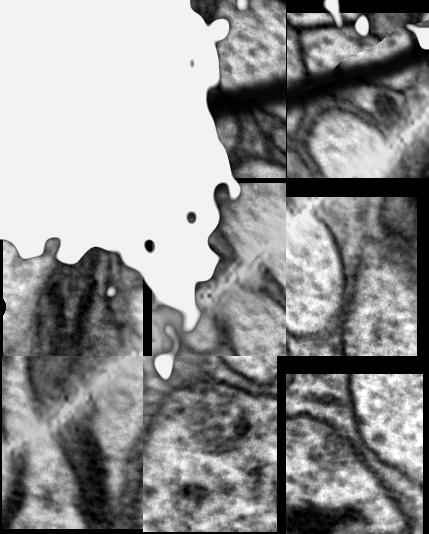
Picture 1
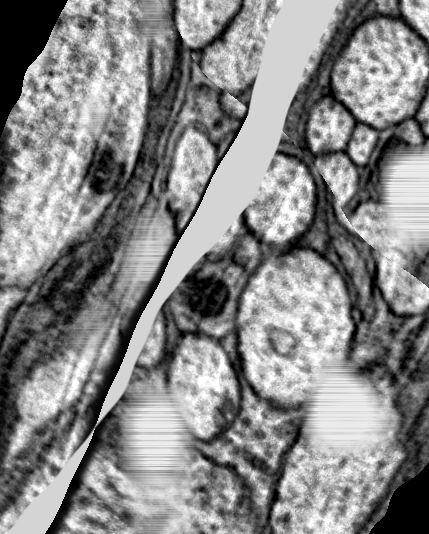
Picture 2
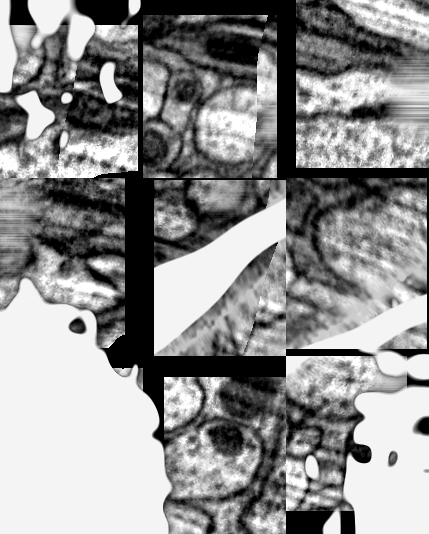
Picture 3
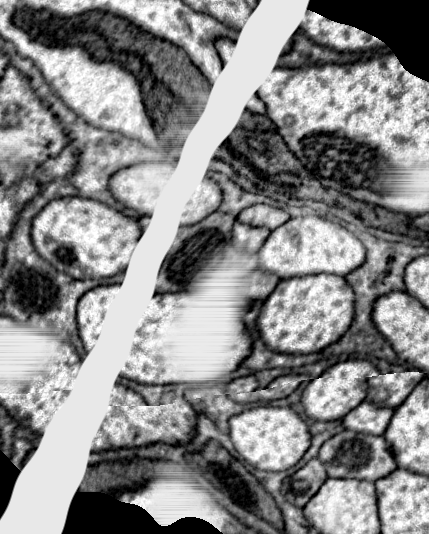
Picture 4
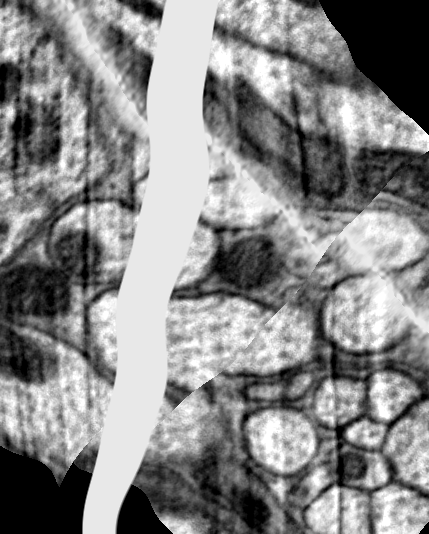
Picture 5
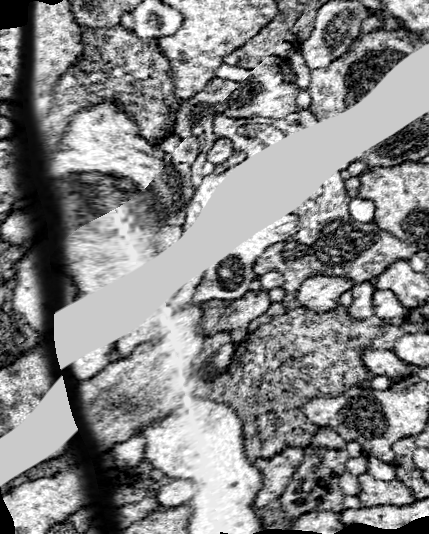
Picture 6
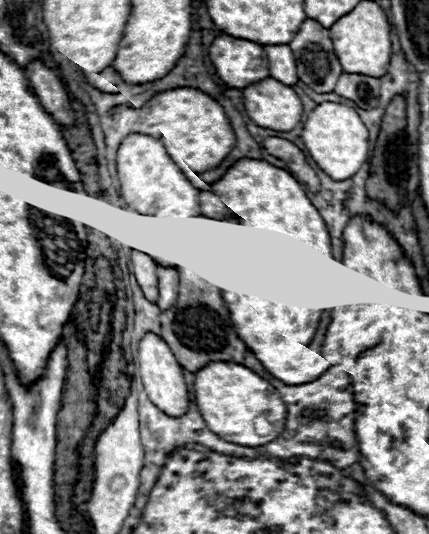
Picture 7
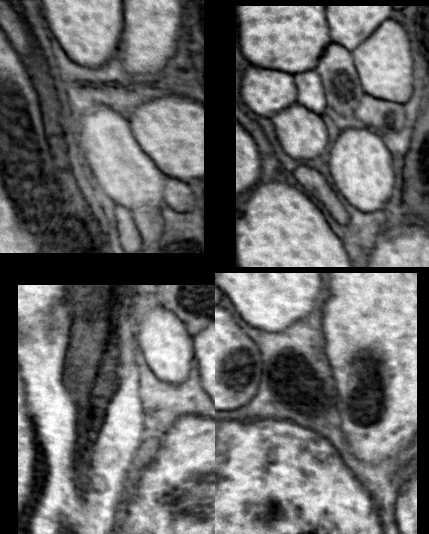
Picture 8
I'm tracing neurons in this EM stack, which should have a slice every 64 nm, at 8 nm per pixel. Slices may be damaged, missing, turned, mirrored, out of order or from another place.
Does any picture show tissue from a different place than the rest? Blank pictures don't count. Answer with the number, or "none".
6

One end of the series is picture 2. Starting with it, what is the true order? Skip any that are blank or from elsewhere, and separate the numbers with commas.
2, 1, 7, 4, 3, 8, 5

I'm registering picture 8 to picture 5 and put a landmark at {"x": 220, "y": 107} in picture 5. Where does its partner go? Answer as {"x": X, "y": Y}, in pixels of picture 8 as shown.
{"x": 95, "y": 384}

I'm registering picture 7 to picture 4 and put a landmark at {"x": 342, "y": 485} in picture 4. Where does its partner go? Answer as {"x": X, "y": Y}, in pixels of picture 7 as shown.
{"x": 342, "y": 53}

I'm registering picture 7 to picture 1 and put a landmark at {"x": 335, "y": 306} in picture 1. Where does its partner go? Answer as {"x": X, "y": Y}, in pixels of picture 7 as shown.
{"x": 314, "y": 333}

